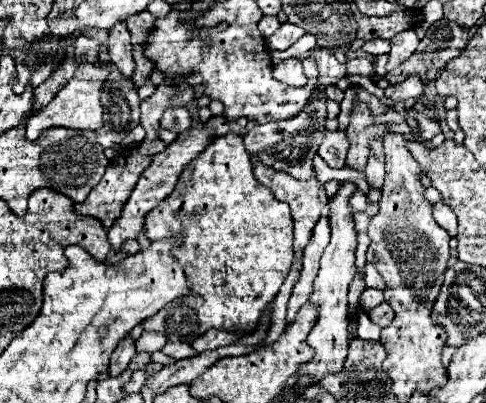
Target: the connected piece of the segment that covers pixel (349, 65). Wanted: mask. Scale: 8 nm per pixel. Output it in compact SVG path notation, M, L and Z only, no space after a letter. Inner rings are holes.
M356 57L346 61L346 71L350 75L364 75L364 77L374 77L374 67L366 57Z

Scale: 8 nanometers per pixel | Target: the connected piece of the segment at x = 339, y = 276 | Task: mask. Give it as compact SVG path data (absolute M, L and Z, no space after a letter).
M344 181L338 193L330 199L330 233L332 239L322 253L320 271L314 279L314 291L310 295L312 303L318 303L318 319L308 335L310 347L314 347L316 355L308 365L302 365L302 375L314 375L314 379L322 379L326 373L342 371L342 363L348 353L348 285L354 279L356 265L354 265L354 249L356 249L356 229L354 229L354 213L350 209L350 197L356 191L352 181Z

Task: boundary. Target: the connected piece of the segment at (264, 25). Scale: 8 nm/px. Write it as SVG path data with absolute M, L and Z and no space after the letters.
M264 15L258 23L258 29L264 37L270 37L278 27L280 27L280 21L278 21L278 17L272 17L272 15Z

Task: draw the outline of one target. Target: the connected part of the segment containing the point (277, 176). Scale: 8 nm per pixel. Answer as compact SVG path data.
M250 155L250 161L252 161L252 165L254 165L254 177L256 177L256 181L258 181L260 185L268 187L268 189L272 191L272 195L274 195L278 201L284 201L284 203L290 205L290 209L292 209L292 219L294 219L294 253L302 259L304 249L306 249L306 245L308 245L310 239L312 239L312 229L316 227L316 223L318 223L318 219L320 219L320 213L322 213L324 205L328 203L328 195L326 195L326 191L324 191L324 185L316 179L316 173L312 173L312 177L306 179L306 181L298 181L298 179L294 179L294 177L292 177L290 173L286 173L286 171L276 171L276 169L272 169L272 167L268 167L268 165L264 165L264 163L260 163L260 159L254 157L254 155Z

